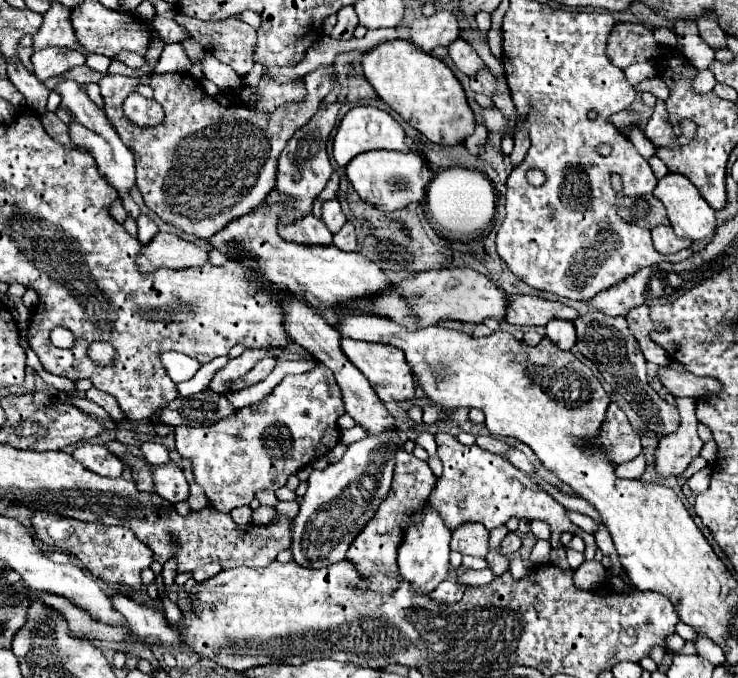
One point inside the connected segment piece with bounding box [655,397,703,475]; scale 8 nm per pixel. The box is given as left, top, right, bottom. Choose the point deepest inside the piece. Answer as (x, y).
(674, 452)

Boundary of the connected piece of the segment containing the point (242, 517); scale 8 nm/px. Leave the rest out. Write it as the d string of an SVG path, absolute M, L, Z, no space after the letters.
M237 507L237 509L231 511L231 517L233 517L235 523L245 525L245 523L251 523L251 513L253 513L251 507Z

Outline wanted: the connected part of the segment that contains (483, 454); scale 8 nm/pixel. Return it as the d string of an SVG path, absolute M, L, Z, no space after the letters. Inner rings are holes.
M437 433L437 455L443 461L443 475L437 479L437 485L429 497L433 501L433 507L439 511L441 519L449 529L455 529L461 523L467 521L479 521L489 531L503 525L509 517L525 517L529 521L541 519L551 525L551 547L559 549L561 545L561 533L569 531L573 535L579 535L585 541L585 559L595 559L595 537L579 529L571 523L567 517L567 509L557 503L551 495L509 495L509 461L501 455L489 453L477 445L461 445L453 435L449 433Z

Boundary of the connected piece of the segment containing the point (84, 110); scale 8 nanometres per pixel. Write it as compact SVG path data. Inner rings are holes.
M61 77L59 83L57 83L57 87L55 87L55 91L61 95L61 107L73 115L73 119L69 123L73 141L77 145L83 145L85 149L89 149L89 153L97 161L97 167L99 167L101 175L105 175L105 179L109 181L109 185L113 185L119 193L127 193L135 185L133 153L121 143L119 135L115 133L113 125L107 121L105 113L101 109L97 109L95 103L87 97L87 91L85 91L83 83L77 83L73 79Z

